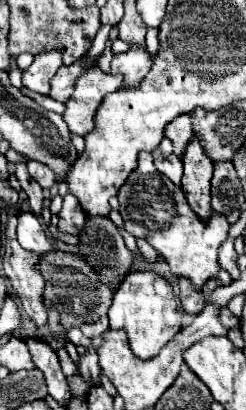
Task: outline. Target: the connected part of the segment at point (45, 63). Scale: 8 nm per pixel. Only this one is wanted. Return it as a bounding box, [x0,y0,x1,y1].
[22,51,62,95]

